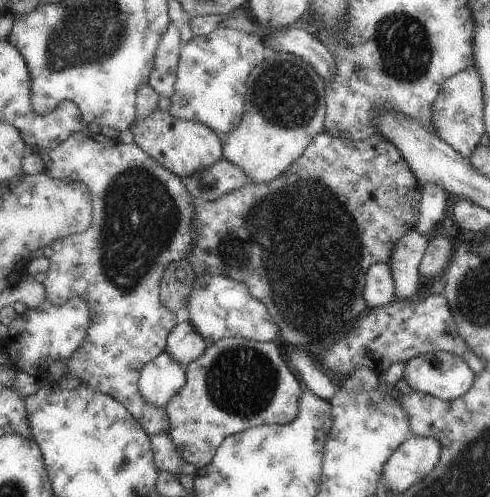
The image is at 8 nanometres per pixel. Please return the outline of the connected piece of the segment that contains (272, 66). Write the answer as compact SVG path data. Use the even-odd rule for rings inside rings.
M274 52L272 56L264 59L248 75L245 92L245 111L240 124L233 128L228 134L222 136L223 159L229 160L233 165L241 168L250 178L250 183L263 183L271 181L273 178L284 174L284 171L294 162L303 152L306 146L312 142L312 139L318 134L324 132L323 122L325 121L325 80L309 65L303 58L298 58L293 54Z

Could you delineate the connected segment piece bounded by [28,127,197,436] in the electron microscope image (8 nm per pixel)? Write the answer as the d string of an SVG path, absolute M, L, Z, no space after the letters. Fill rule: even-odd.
M92 127L86 128L82 132L76 131L74 134L71 134L64 142L61 142L56 149L28 147L28 151L39 154L41 160L44 161L45 171L51 177L55 179L66 179L67 181L80 181L88 185L93 204L91 223L84 232L62 237L51 244L54 254L49 258L51 265L47 270L47 278L42 283L47 299L50 302L60 305L61 303L65 303L71 295L76 295L77 297L84 297L83 299L87 302L90 309L91 322L88 325L86 336L79 346L79 350L64 361L67 366L67 376L65 378L79 378L82 383L92 387L94 390L115 398L121 405L124 405L124 408L128 409L128 412L140 423L140 426L142 426L148 436L157 435L158 433L167 433L170 430L170 425L165 408L160 408L154 406L152 403L146 402L141 397L141 394L138 393L137 380L139 379L139 374L143 366L147 365L148 362L154 360L160 353L165 351L167 336L170 334L172 328L177 325L175 313L160 302L159 284L166 267L171 262L186 259L192 250L195 237L197 236L197 230L193 225L196 201L189 193L186 185L181 181L181 178L178 178L178 176L166 170L157 160L149 157L136 143L121 143L117 139L108 137L104 134L103 130L96 130Z

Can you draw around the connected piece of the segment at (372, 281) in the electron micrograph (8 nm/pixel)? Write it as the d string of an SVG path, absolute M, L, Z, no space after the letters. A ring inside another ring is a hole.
M376 263L365 272L362 298L368 309L381 307L396 298L395 284L389 263Z

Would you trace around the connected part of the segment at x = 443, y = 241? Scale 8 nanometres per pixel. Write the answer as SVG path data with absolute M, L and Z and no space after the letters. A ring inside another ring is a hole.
M440 234L432 235L419 264L419 275L424 278L437 279L448 266L453 251L453 246L448 238L444 238Z

